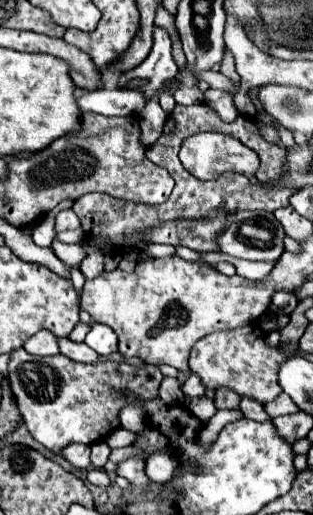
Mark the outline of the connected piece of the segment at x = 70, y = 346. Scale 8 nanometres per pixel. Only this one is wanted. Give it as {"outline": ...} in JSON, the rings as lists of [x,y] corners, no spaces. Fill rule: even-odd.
{"outline":[[[65,337],[65,339],[57,339],[57,345],[59,345],[59,351],[73,361],[79,361],[79,363],[99,361],[99,355],[91,347],[87,347],[85,343],[75,343],[75,341],[69,341]]]}

